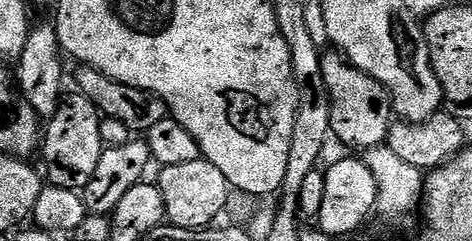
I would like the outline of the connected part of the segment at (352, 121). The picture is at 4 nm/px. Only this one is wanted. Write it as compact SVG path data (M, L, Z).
M338 51L323 52L322 74L330 88L332 99L332 134L347 145L350 151L374 149L385 145L392 124L390 92L376 79L350 64Z

